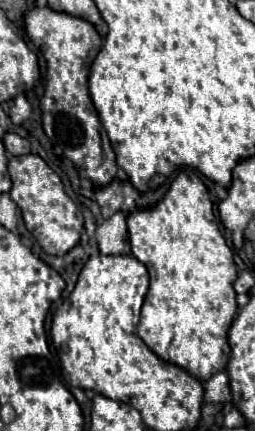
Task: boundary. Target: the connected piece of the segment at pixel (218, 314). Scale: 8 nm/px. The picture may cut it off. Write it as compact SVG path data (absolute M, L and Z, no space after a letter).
M181 171L171 183L165 199L149 211L131 213L127 217L127 227L131 251L147 267L151 277L149 291L141 307L141 321L137 327L139 337L159 359L185 369L201 383L207 381L211 375L223 371L229 361L231 351L227 343L227 331L237 313L233 289L237 269L233 261L233 251L227 247L225 237L219 231L207 187L195 171Z

